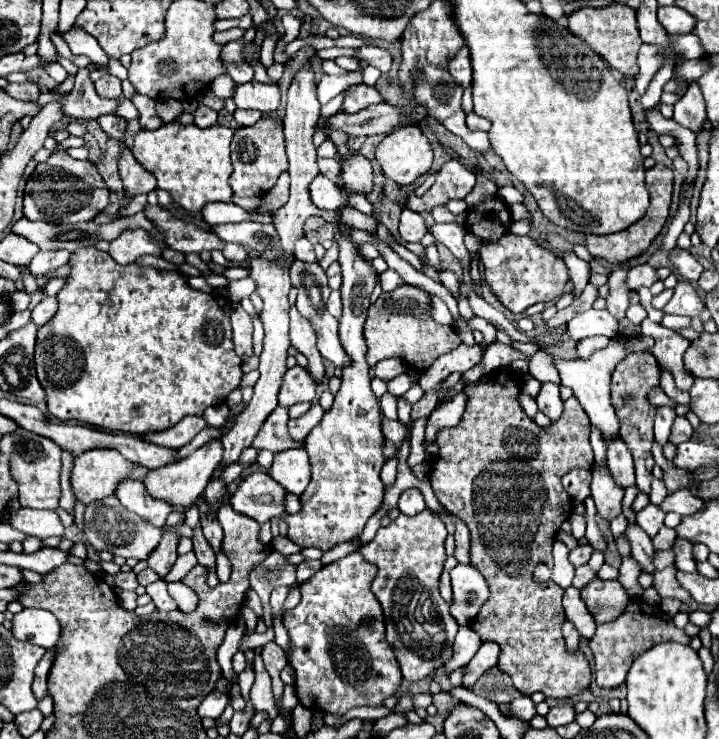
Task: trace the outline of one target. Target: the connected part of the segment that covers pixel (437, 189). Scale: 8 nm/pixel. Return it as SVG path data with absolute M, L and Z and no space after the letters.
M452 158L440 168L434 186L424 196L416 194L410 196L408 208L420 214L430 212L434 206L446 206L448 200L466 198L466 194L474 188L474 184L476 184L474 174L460 160Z

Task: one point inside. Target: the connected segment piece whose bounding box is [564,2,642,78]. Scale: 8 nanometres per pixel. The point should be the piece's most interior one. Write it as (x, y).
(612, 32)

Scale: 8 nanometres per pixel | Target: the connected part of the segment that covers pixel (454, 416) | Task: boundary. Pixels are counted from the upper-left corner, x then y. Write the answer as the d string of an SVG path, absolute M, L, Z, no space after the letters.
M458 392L450 402L438 404L432 414L428 416L428 424L426 424L426 444L434 444L434 438L440 430L444 428L452 428L460 422L462 412L466 406L466 394Z

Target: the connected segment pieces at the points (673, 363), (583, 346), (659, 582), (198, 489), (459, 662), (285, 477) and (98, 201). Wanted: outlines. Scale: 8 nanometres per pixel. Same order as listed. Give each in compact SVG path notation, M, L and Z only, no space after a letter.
M648 318L640 324L640 328L642 328L644 336L654 338L652 354L656 356L660 368L668 370L674 376L678 390L688 392L690 386L694 384L692 374L684 368L684 352L688 350L690 340L682 338L678 332L674 332L674 330L662 326L662 324L656 324Z
M590 336L590 338L580 340L580 342L578 342L578 348L576 348L578 358L584 360L584 358L592 356L592 352L598 352L600 348L606 348L608 342L610 342L610 340L608 340L606 336Z
M668 566L666 570L656 570L654 574L654 588L658 590L660 598L676 598L680 602L690 602L692 596L688 590L684 590L680 586L680 582L676 580L676 566Z
M212 438L208 444L200 446L196 452L192 452L188 458L184 458L180 462L166 464L164 468L150 470L148 476L144 478L144 486L150 492L150 496L162 498L162 500L170 502L176 510L182 510L184 506L194 504L194 500L204 492L204 488L206 488L206 484L208 484L214 468L222 460L222 454L224 454L224 448L222 448L220 438Z
M464 626L458 630L456 634L456 640L454 640L454 656L446 662L446 670L448 674L464 664L470 662L470 658L476 654L476 650L480 648L482 640L480 636L470 628L470 626Z
M304 448L282 450L274 454L272 468L268 472L278 484L282 484L292 494L302 494L310 480L310 464Z
M54 152L46 162L40 162L26 182L24 216L28 220L48 220L52 224L90 222L108 204L110 190L96 172L92 162L70 158L66 152Z

